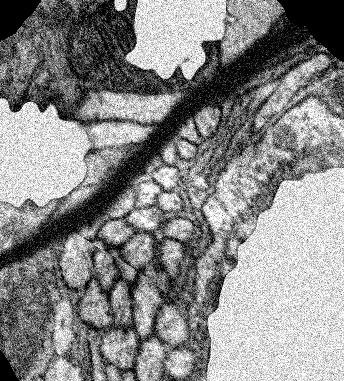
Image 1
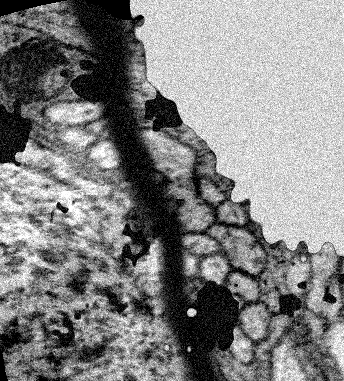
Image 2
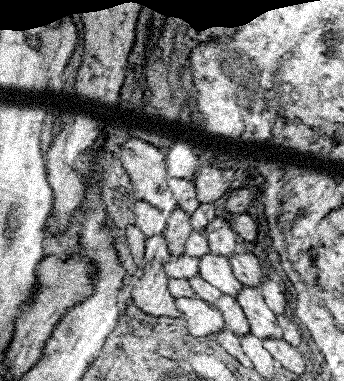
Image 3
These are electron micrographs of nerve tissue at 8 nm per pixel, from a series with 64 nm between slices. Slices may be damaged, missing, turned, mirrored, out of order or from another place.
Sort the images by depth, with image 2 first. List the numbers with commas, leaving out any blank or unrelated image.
2, 3, 1

